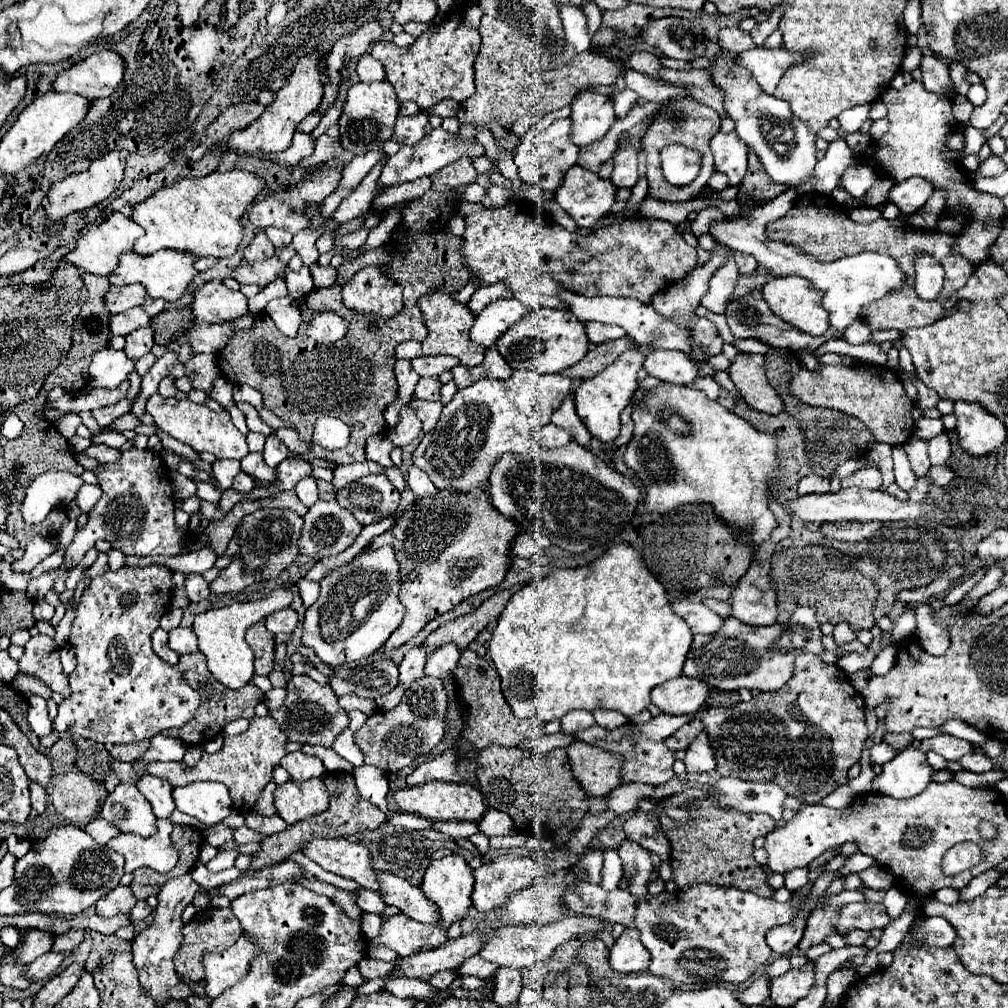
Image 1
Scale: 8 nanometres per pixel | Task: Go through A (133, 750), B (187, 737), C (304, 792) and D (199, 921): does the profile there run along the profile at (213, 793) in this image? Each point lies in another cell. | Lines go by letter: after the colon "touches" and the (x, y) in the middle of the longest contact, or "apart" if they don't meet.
A: apart
B: apart
C: apart
D: apart

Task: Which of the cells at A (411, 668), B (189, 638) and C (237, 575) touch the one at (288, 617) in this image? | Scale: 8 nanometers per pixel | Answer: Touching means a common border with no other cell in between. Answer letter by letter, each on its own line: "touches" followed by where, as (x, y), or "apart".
A: apart
B: apart
C: apart

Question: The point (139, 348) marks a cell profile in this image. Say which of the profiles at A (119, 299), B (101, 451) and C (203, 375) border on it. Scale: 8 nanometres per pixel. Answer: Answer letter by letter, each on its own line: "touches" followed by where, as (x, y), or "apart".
A: apart
B: apart
C: apart

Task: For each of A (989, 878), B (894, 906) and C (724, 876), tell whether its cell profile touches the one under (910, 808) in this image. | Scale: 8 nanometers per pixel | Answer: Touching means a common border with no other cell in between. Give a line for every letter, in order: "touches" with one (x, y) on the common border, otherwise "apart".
A: touches (975, 876)
B: touches (901, 890)
C: touches (773, 830)

